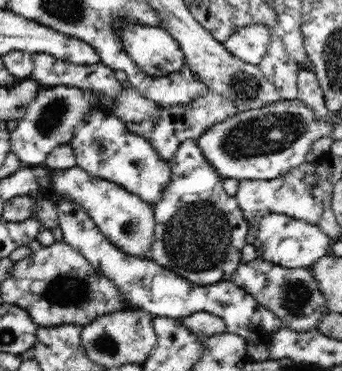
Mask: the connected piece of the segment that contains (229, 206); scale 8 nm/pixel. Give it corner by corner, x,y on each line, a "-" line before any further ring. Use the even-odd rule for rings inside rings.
185,140
168,163
171,167
171,180
167,182
161,194
161,200
153,205
156,227
150,258
196,285
212,285
223,281
225,272
229,272
229,281
231,281
232,274
241,264
241,250
247,244
248,233
248,222
242,218
242,212
235,196
225,193
221,175
209,164
195,140

